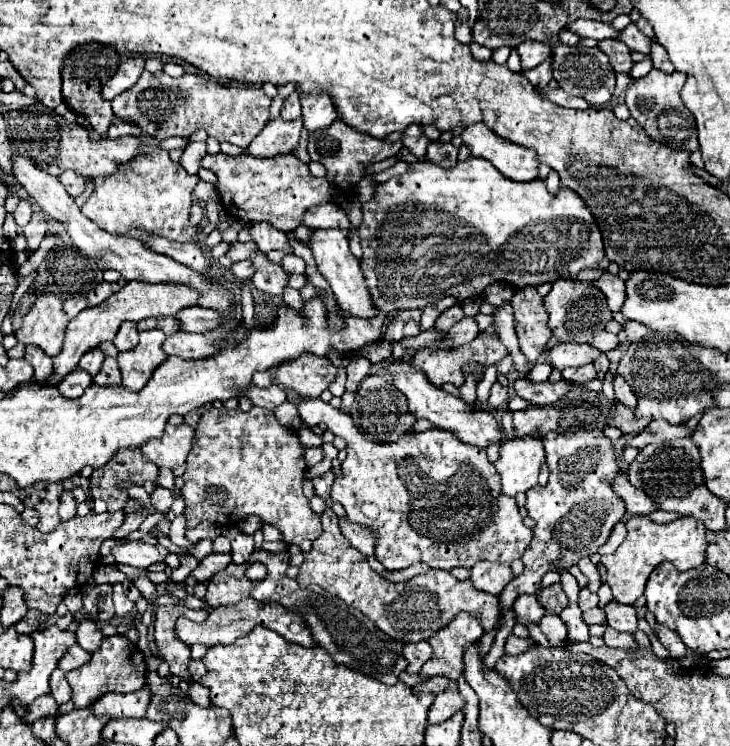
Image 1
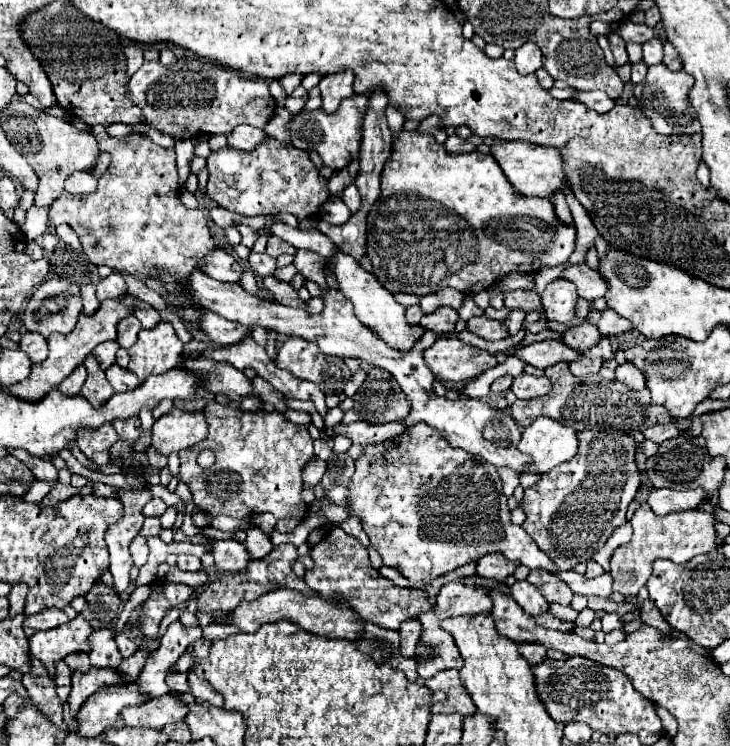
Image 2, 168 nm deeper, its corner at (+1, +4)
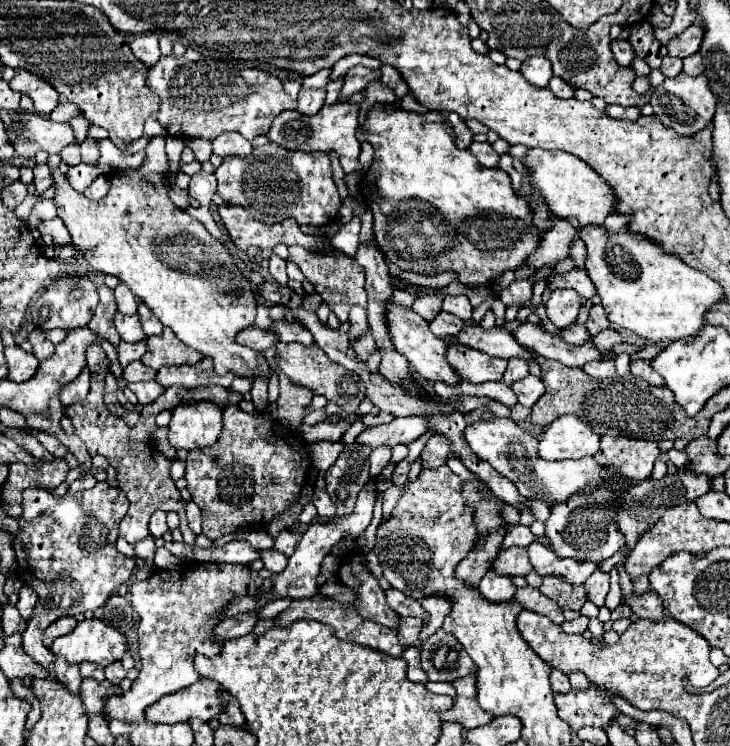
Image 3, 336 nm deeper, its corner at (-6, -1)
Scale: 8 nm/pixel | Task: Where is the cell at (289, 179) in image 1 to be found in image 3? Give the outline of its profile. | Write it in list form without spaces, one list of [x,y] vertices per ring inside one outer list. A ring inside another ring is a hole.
[[[271,142],[271,144],[259,146],[247,158],[239,158],[239,156],[223,158],[221,166],[215,170],[215,176],[217,176],[217,194],[223,198],[225,204],[251,208],[251,214],[265,224],[275,224],[275,222],[283,222],[285,218],[295,218],[299,224],[323,226],[337,218],[339,206],[341,206],[341,198],[331,174],[331,162],[325,152],[307,154],[299,150],[285,150],[283,146]]]

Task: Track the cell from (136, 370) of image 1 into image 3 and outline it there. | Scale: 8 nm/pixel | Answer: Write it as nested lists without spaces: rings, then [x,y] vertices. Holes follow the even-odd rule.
[[[163,328],[161,336],[147,338],[147,352],[141,358],[141,362],[153,370],[175,364],[197,364],[199,360],[203,360],[203,356],[197,350],[191,350],[189,346],[179,342],[173,330],[167,328]]]

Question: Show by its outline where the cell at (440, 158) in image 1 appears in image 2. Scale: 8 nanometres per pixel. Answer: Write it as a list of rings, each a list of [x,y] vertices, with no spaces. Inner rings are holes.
[[[452,135],[452,137],[448,137],[448,141],[446,141],[446,149],[448,149],[450,153],[472,153],[472,151],[476,151],[476,145],[474,145],[472,141],[460,139],[458,135]]]

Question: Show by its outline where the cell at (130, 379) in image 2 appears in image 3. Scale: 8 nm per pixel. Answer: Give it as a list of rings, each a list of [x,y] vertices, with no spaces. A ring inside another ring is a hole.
[[[147,380],[147,382],[131,382],[131,384],[127,384],[127,386],[129,386],[129,390],[137,396],[137,400],[139,400],[141,406],[147,406],[147,404],[155,402],[155,400],[165,392],[165,388],[159,386],[155,380]]]

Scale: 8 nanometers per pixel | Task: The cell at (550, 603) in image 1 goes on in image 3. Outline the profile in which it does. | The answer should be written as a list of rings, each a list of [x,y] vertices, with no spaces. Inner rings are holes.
[[[543,578],[539,590],[545,596],[551,596],[551,600],[555,600],[563,610],[581,610],[583,602],[587,600],[585,590],[581,586],[567,586],[567,582],[563,582],[561,578]]]

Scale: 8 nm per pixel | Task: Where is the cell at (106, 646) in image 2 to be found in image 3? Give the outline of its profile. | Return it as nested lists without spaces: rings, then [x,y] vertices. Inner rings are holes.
[[[117,660],[117,662],[111,662],[109,666],[105,666],[105,678],[109,680],[109,682],[113,682],[113,684],[119,684],[123,678],[125,678],[125,668],[123,668],[123,664]]]

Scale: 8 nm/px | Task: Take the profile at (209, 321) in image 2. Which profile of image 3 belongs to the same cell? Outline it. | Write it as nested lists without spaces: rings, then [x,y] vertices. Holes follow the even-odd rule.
[[[249,326],[249,328],[241,330],[241,332],[237,332],[235,342],[241,344],[241,346],[251,348],[255,352],[265,352],[265,350],[275,348],[279,344],[279,336],[271,334],[271,332],[265,332],[265,330],[259,330],[255,326]]]

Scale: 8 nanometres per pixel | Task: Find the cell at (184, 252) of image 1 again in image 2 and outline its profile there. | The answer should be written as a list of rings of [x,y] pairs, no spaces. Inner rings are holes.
[[[214,249],[214,251],[206,257],[204,273],[210,275],[210,277],[214,277],[214,279],[218,279],[218,281],[240,283],[242,265],[240,265],[228,251]]]

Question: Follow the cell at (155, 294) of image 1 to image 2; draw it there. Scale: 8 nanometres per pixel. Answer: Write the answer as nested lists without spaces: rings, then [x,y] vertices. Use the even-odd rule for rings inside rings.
[[[126,295],[122,301],[102,301],[100,309],[94,315],[80,315],[78,317],[74,331],[70,331],[66,335],[52,333],[52,337],[48,337],[48,345],[50,345],[48,359],[40,365],[32,365],[30,377],[20,381],[20,385],[12,385],[12,389],[6,389],[6,391],[14,393],[16,397],[20,397],[24,401],[40,401],[40,397],[44,397],[44,393],[48,393],[48,389],[56,389],[78,365],[82,365],[84,357],[96,345],[116,339],[116,325],[122,317],[132,313],[132,303],[134,303],[132,295]]]

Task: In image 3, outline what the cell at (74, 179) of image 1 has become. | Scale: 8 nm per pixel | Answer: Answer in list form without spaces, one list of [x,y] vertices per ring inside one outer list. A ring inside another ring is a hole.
[[[97,176],[97,178],[91,182],[91,186],[85,188],[83,194],[85,194],[85,198],[97,202],[97,200],[101,200],[101,198],[107,194],[107,190],[109,190],[109,178],[107,178],[107,176]]]

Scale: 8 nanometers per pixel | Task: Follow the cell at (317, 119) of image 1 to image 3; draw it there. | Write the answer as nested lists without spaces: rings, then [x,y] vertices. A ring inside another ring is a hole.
[[[353,66],[347,74],[345,74],[345,78],[343,78],[343,88],[341,88],[341,98],[345,98],[345,96],[353,96],[355,92],[361,92],[369,82],[373,82],[373,80],[377,80],[379,78],[379,70],[377,72],[373,72],[373,70],[369,70],[369,68],[365,68],[365,66]]]

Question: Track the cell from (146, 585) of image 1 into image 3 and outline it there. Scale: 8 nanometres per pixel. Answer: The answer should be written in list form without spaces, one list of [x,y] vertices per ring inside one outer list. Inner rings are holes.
[[[147,536],[145,540],[141,540],[137,544],[137,548],[135,548],[135,554],[137,554],[137,558],[141,558],[145,562],[153,562],[153,556],[155,556],[155,542],[153,542],[153,538]]]

